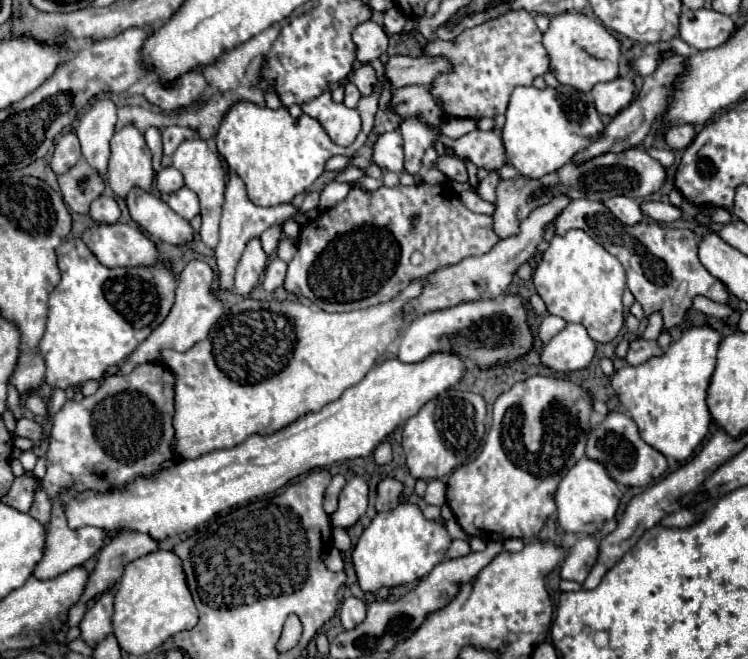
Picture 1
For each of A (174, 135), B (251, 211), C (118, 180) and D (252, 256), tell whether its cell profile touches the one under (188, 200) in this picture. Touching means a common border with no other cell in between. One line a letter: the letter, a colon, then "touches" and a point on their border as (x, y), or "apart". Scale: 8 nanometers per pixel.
A: apart
B: apart
C: apart
D: apart

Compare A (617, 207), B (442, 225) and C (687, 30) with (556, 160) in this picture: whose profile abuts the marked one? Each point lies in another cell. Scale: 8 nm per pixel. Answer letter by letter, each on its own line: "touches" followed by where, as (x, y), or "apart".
A: apart
B: apart
C: apart

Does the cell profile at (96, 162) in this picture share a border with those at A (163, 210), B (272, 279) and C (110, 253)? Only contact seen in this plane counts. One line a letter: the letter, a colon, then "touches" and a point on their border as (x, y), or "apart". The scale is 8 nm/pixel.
A: apart
B: apart
C: apart

